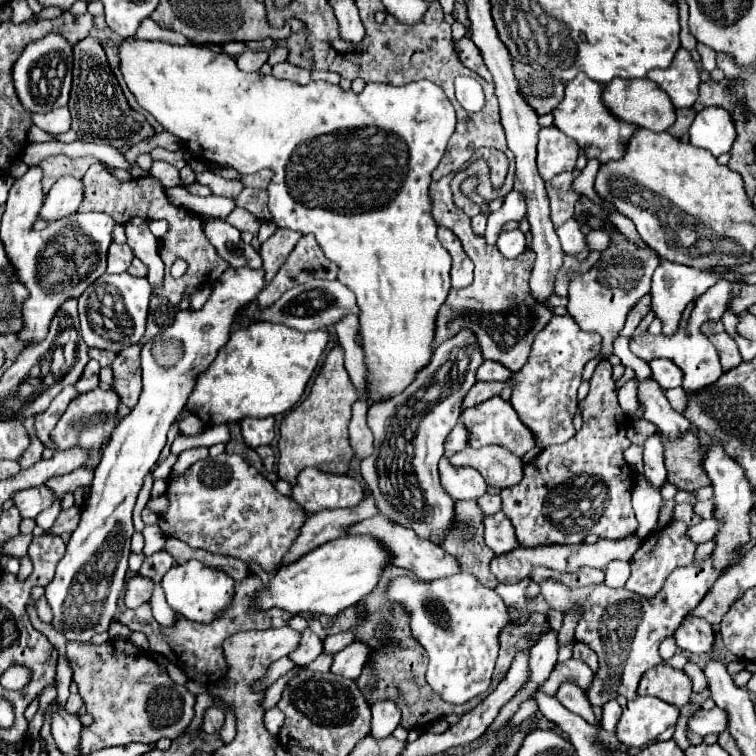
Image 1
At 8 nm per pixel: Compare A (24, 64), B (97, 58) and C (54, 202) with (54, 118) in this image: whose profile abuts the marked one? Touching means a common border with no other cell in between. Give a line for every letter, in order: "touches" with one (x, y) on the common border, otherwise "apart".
A: touches (49, 109)
B: touches (70, 114)
C: apart

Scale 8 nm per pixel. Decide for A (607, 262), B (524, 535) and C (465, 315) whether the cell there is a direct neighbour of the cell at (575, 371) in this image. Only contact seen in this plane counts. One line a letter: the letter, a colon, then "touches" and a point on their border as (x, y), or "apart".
A: touches (587, 331)
B: touches (558, 444)
C: touches (532, 344)

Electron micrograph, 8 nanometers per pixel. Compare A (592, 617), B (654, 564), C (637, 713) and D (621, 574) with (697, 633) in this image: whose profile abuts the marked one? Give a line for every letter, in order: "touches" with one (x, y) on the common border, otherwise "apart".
A: touches (678, 624)
B: apart
C: apart
D: apart

